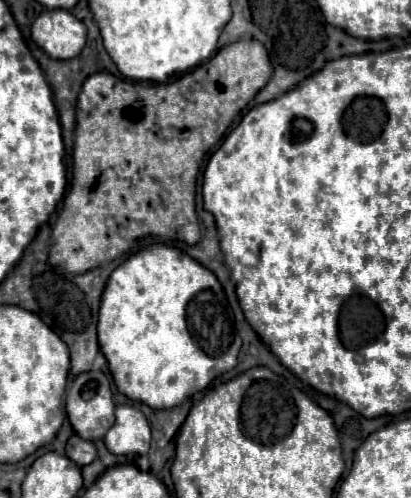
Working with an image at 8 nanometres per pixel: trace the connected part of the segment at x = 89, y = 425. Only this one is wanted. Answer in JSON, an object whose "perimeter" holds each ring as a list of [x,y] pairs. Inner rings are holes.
{"perimeter":[[[89,370],[89,372],[79,374],[65,394],[65,410],[67,410],[69,422],[73,424],[73,430],[83,440],[103,438],[115,420],[115,414],[113,414],[115,404],[113,404],[113,394],[111,394],[111,386],[109,386],[107,376],[99,370]]]}

